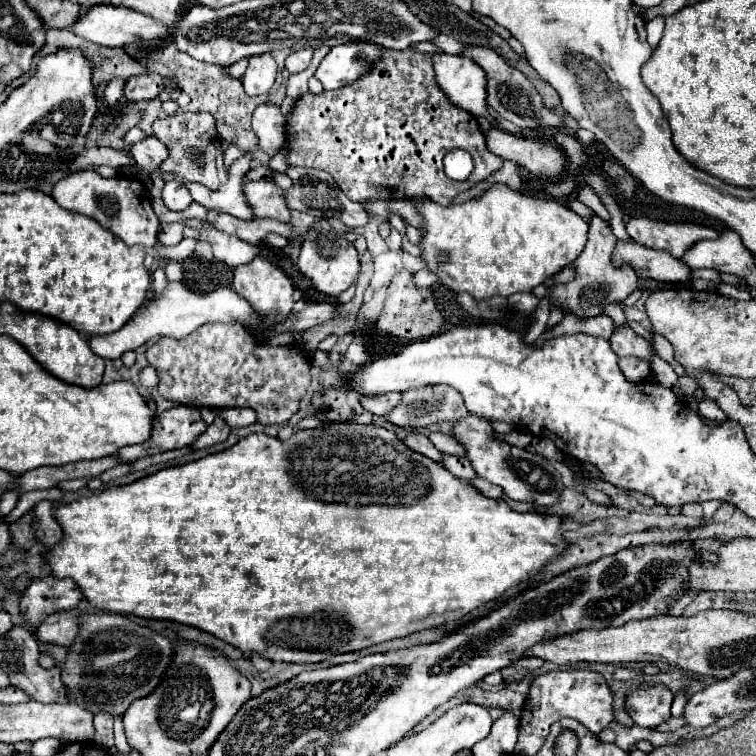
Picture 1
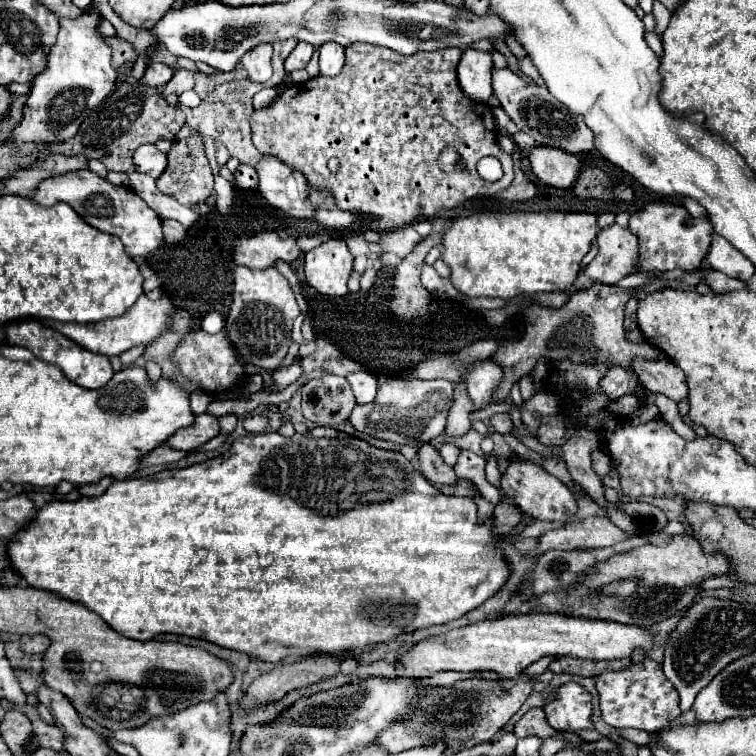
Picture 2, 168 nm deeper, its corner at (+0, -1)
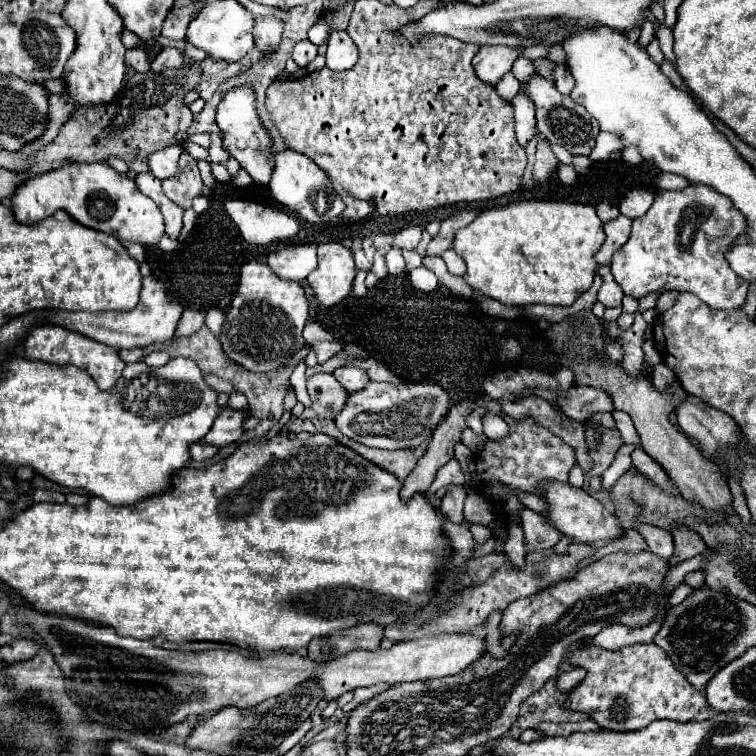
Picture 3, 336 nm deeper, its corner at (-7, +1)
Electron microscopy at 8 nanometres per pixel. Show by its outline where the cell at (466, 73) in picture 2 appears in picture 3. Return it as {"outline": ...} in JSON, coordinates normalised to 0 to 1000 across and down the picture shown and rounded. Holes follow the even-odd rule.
{"outline":[[[639,61],[626,77],[626,90],[634,106],[647,114],[657,114],[657,108],[676,93],[676,85],[687,74],[684,63],[671,61]]]}

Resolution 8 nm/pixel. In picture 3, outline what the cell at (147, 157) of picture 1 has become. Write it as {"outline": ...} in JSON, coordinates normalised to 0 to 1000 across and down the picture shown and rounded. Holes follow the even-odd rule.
{"outline":[[[224,193],[216,198],[208,198],[197,206],[197,225],[210,235],[218,238],[234,228],[234,212],[242,201],[242,193]]]}

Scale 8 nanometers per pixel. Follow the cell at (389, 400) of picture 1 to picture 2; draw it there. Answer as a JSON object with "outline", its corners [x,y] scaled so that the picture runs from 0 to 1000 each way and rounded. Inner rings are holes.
{"outline":[[[466,492],[458,497],[458,503],[466,511],[466,519],[471,524],[474,534],[492,532],[497,524],[497,500],[487,492]]]}

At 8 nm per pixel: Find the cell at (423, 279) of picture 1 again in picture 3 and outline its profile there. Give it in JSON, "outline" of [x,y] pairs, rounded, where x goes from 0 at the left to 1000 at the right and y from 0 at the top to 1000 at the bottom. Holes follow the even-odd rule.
{"outline":[[[594,328],[583,341],[589,344],[589,349],[591,349],[597,362],[602,362],[602,365],[612,365],[615,362],[615,347],[612,347],[610,339],[604,339],[604,333],[599,328]]]}

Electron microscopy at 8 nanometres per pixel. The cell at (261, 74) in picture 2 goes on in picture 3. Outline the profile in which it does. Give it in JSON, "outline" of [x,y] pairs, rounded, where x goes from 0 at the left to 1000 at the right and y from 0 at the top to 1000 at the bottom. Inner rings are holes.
{"outline":[[[343,21],[337,29],[337,61],[343,69],[358,69],[361,63],[369,61],[372,56],[372,42],[374,42],[374,29],[364,21]]]}

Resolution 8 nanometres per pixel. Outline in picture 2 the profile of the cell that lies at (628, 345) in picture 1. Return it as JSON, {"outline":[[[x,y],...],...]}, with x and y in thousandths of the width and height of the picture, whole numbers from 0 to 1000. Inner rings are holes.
{"outline":[[[841,476],[839,489],[844,495],[847,508],[865,521],[878,521],[892,532],[899,532],[910,524],[905,492],[886,476],[868,476],[868,479]]]}

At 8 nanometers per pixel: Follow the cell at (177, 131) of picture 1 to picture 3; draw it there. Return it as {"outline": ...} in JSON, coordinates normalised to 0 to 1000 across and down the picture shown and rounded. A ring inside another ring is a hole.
{"outline":[[[242,204],[237,209],[237,225],[231,233],[216,238],[216,254],[242,278],[253,275],[255,262],[269,257],[269,241],[263,233],[261,212],[255,206]]]}

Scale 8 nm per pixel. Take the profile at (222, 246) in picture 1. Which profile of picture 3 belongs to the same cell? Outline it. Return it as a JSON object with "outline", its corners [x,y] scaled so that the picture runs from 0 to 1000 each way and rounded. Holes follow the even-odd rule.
{"outline":[[[374,323],[353,336],[356,354],[377,370],[401,370],[419,349],[417,323]]]}

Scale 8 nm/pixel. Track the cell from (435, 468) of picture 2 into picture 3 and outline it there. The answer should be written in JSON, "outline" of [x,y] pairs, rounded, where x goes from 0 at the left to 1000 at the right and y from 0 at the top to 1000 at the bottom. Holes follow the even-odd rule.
{"outline":[[[594,640],[594,648],[591,653],[586,656],[583,661],[583,677],[602,693],[610,693],[615,685],[612,685],[612,661],[618,656],[618,648],[615,643],[610,640]]]}

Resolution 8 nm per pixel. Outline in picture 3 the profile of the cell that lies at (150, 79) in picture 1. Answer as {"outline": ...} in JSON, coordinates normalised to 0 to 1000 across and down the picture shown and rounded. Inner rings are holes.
{"outline":[[[216,63],[200,82],[202,95],[216,95],[218,90],[237,90],[237,87],[242,87],[242,71],[234,63]]]}

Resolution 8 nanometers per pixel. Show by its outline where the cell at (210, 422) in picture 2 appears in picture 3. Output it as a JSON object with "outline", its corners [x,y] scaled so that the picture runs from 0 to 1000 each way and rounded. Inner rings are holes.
{"outline":[[[292,540],[290,550],[284,553],[279,569],[274,571],[274,577],[266,582],[269,587],[282,587],[287,593],[295,593],[300,587],[308,587],[319,579],[321,574],[321,556],[324,556],[324,545],[316,542],[306,542],[306,540]]]}

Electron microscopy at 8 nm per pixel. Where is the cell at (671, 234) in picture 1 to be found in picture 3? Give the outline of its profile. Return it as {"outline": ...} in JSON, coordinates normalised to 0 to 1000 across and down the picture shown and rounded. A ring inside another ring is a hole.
{"outline":[[[914,243],[901,254],[872,254],[856,283],[837,291],[835,315],[811,339],[808,362],[837,394],[866,384],[898,384],[925,392],[946,410],[980,407],[991,373],[967,360],[956,336],[985,302],[985,286],[970,267],[938,246]]]}

